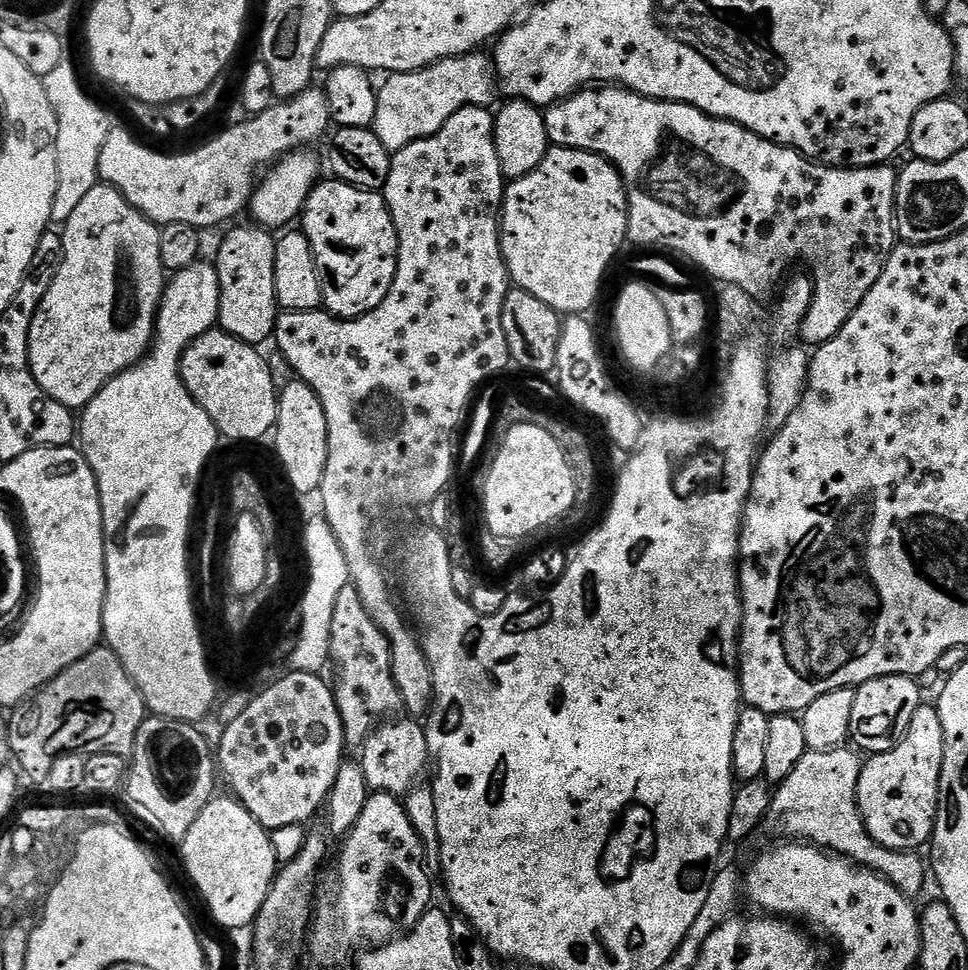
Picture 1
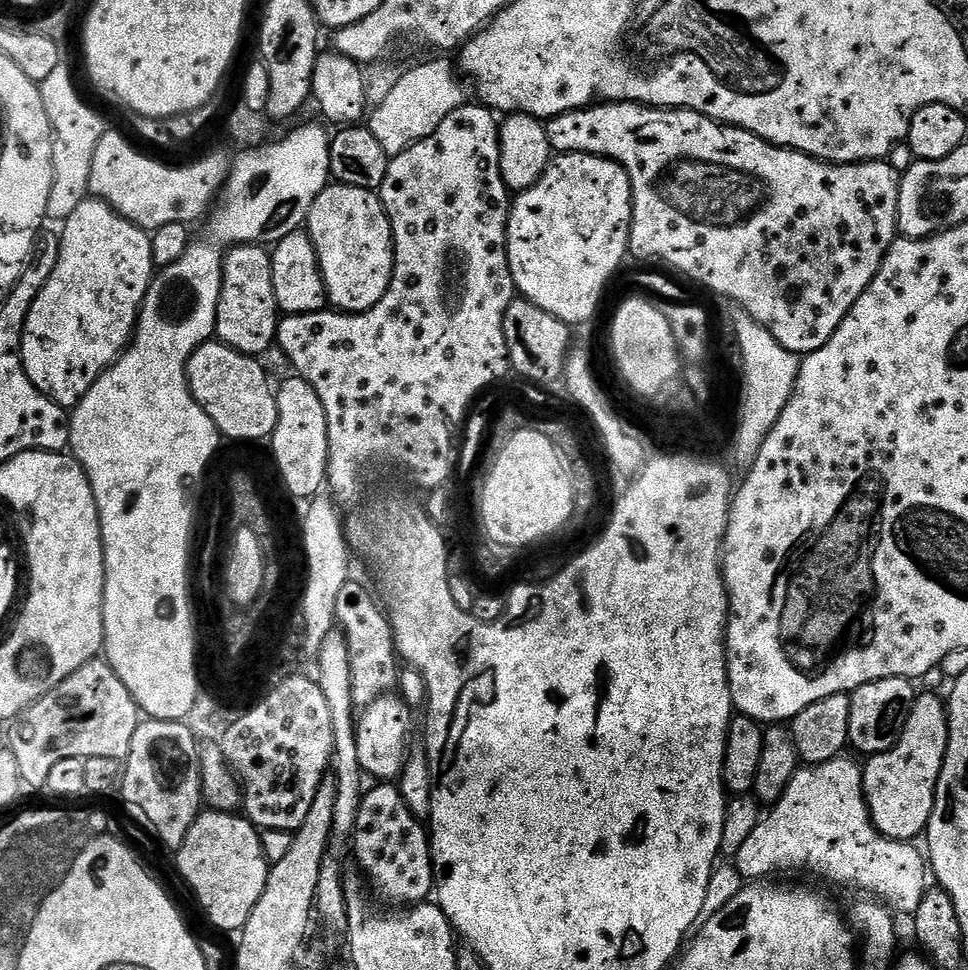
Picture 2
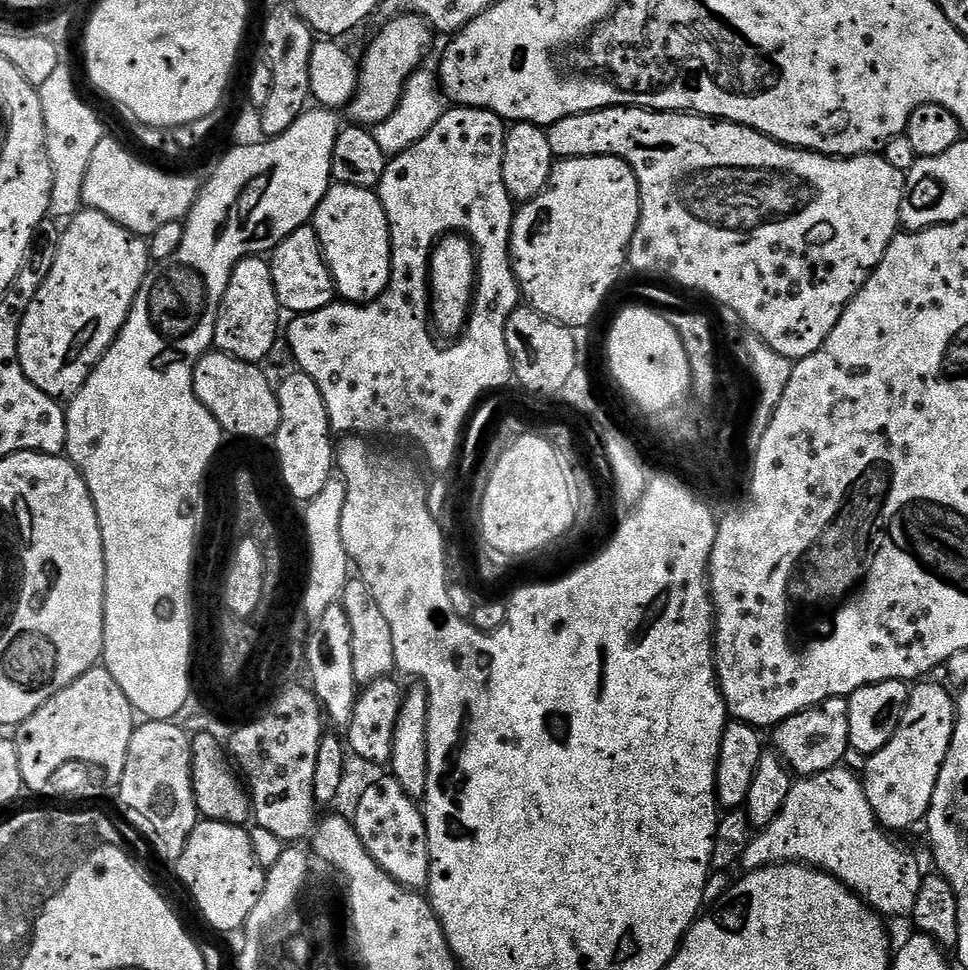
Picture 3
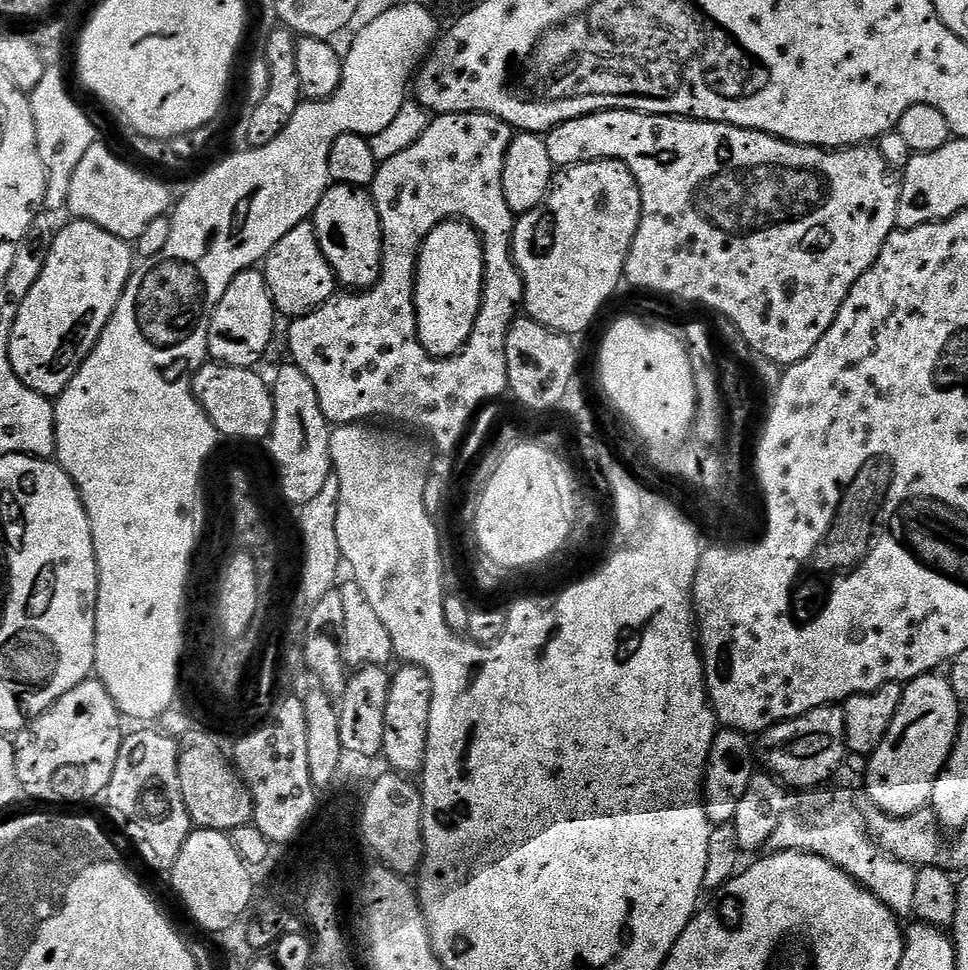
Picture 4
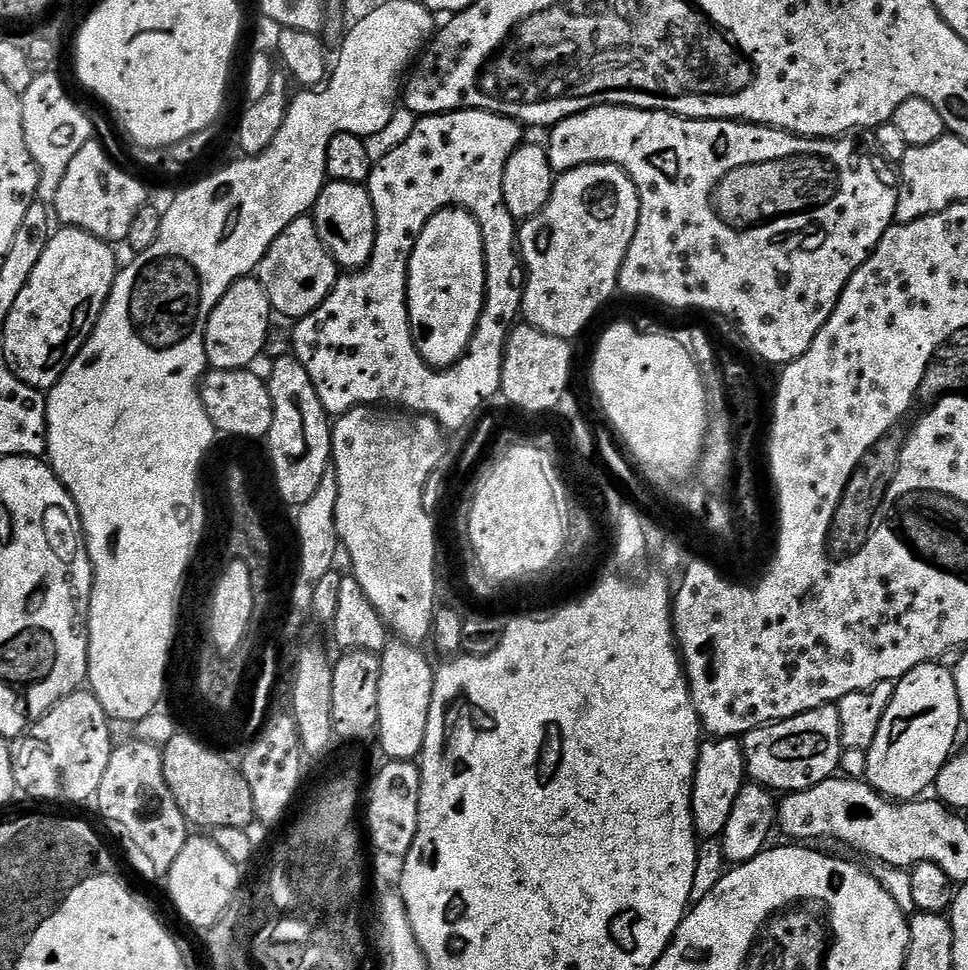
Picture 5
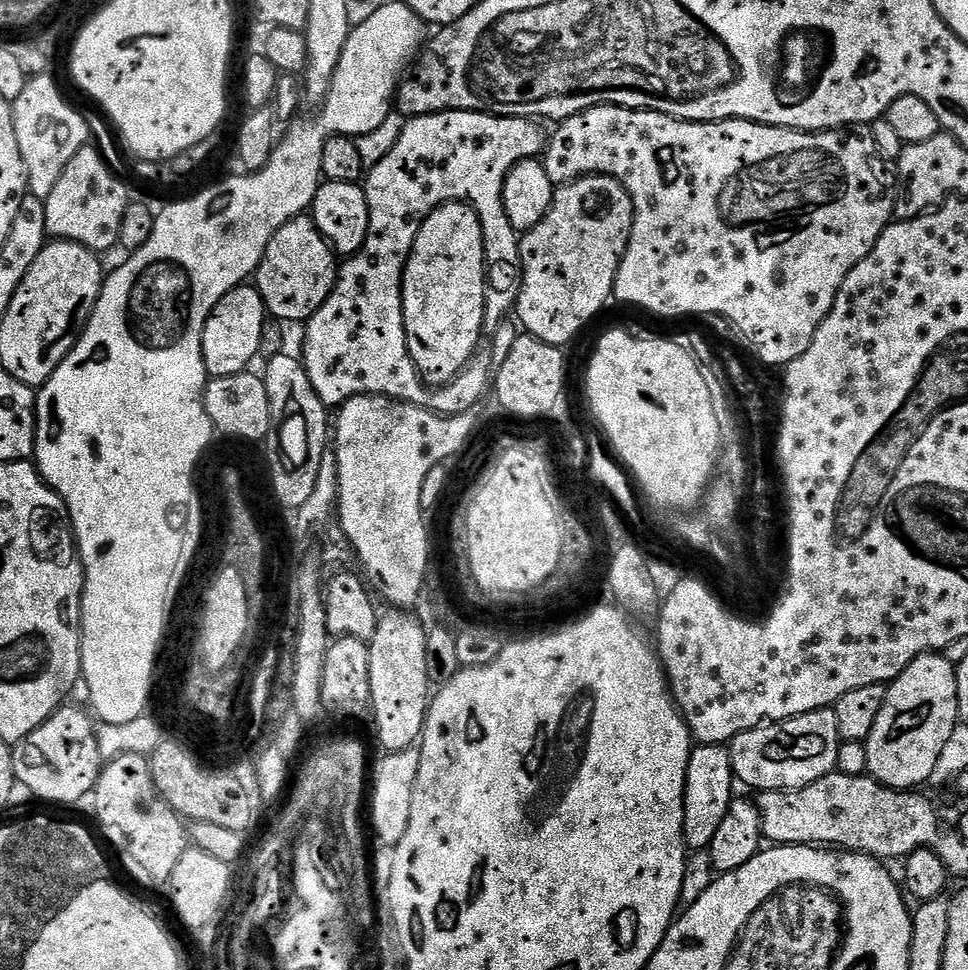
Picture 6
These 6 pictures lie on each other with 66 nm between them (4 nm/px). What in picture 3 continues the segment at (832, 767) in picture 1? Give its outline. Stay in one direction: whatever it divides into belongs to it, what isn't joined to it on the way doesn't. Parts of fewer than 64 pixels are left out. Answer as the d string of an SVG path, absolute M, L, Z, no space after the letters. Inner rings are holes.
M837 766L819 772L813 776L797 779L793 783L786 806L770 822L770 826L759 829L751 837L742 857L742 864L748 872L757 872L759 868L769 868L771 864L807 864L821 872L829 872L836 880L855 892L869 908L875 910L881 917L904 916L911 917L914 902L918 898L918 886L925 878L920 872L920 864L900 844L895 844L888 836L874 810L870 806L868 796L864 793L864 781L855 772L843 766Z

